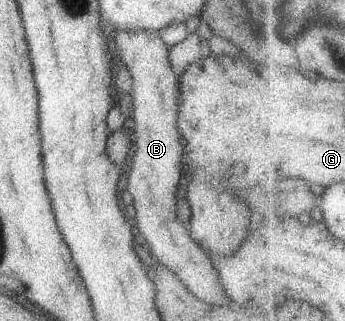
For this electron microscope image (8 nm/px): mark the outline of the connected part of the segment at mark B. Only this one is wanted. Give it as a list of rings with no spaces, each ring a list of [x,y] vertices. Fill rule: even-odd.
[[[108,30],[117,49],[117,59],[132,79],[133,152],[127,168],[125,189],[133,198],[135,216],[134,233],[159,265],[167,267],[187,288],[187,291],[205,303],[221,305],[225,299],[215,267],[206,253],[189,237],[189,229],[177,219],[175,191],[179,176],[183,174],[184,151],[177,131],[177,72],[167,59],[168,47],[155,30]]]

